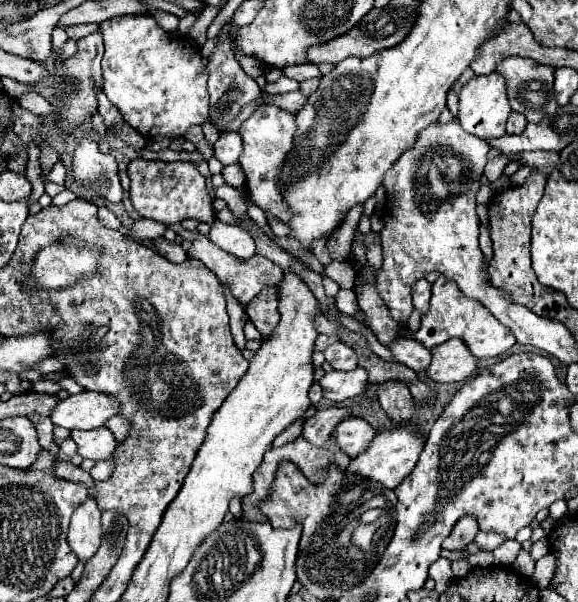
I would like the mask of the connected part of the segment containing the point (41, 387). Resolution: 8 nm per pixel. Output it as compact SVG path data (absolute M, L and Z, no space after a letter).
M43 379L33 383L32 389L35 392L56 395L61 390L61 386L55 381Z

